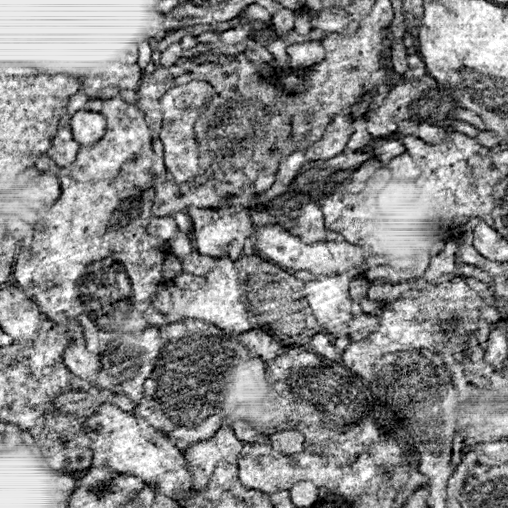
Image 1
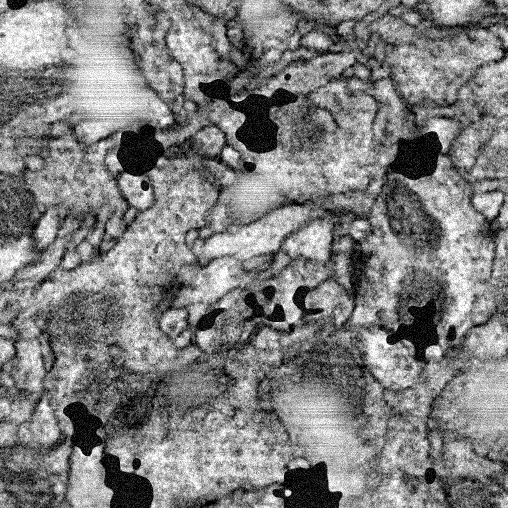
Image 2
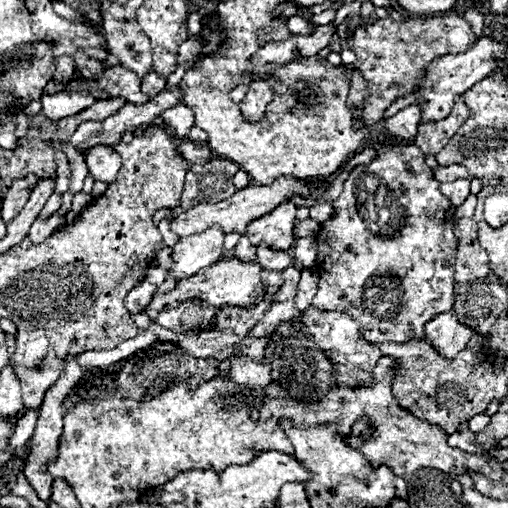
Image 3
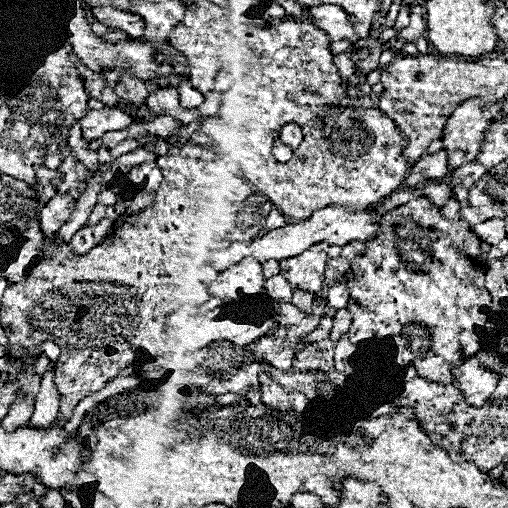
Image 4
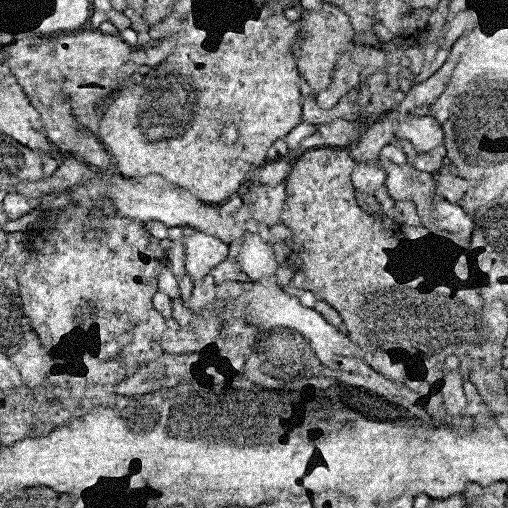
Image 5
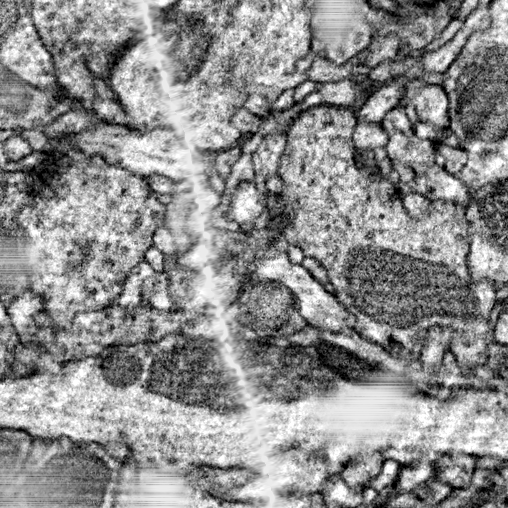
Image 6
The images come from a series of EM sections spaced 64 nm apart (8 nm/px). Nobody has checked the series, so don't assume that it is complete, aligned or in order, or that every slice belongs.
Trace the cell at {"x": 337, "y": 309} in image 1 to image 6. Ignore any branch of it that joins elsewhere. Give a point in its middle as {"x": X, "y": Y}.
{"x": 244, "y": 207}

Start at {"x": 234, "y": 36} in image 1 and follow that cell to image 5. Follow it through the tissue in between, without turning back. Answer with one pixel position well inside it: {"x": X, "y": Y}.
{"x": 157, "y": 55}

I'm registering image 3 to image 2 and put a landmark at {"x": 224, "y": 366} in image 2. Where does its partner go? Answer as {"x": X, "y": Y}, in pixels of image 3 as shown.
{"x": 186, "y": 345}

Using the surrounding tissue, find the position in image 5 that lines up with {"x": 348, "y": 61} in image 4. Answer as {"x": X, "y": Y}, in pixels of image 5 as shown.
{"x": 168, "y": 41}

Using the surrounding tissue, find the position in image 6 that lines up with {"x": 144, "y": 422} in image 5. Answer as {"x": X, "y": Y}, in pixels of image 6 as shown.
{"x": 125, "y": 374}

